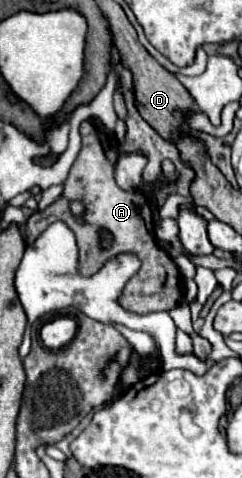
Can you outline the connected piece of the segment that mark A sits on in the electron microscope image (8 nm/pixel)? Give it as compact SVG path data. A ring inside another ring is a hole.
M84 121L80 125L80 135L82 135L82 149L78 159L74 161L68 179L64 181L64 191L62 195L48 205L44 211L32 213L30 219L26 221L26 239L28 243L34 243L40 233L54 221L64 221L76 235L78 243L78 273L80 275L92 275L96 273L106 259L112 255L130 251L136 253L142 261L142 269L134 273L120 297L120 303L128 307L130 311L144 313L144 311L168 311L172 309L178 299L182 297L180 289L180 273L170 255L156 245L154 241L154 219L152 211L148 209L146 197L140 191L122 191L116 181L114 181L114 165L116 165L116 151L110 147L106 137L100 137L98 129L90 123ZM72 201L82 201L84 205L84 215L78 219L70 211ZM100 229L108 231L112 241L110 247L100 247Z

